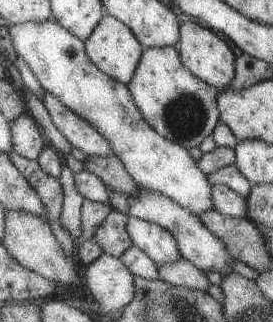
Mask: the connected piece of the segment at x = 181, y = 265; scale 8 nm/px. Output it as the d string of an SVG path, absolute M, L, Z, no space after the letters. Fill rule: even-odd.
M180 257L174 263L158 264L158 280L174 285L206 292L209 286L208 279L203 271L194 267L192 263Z

